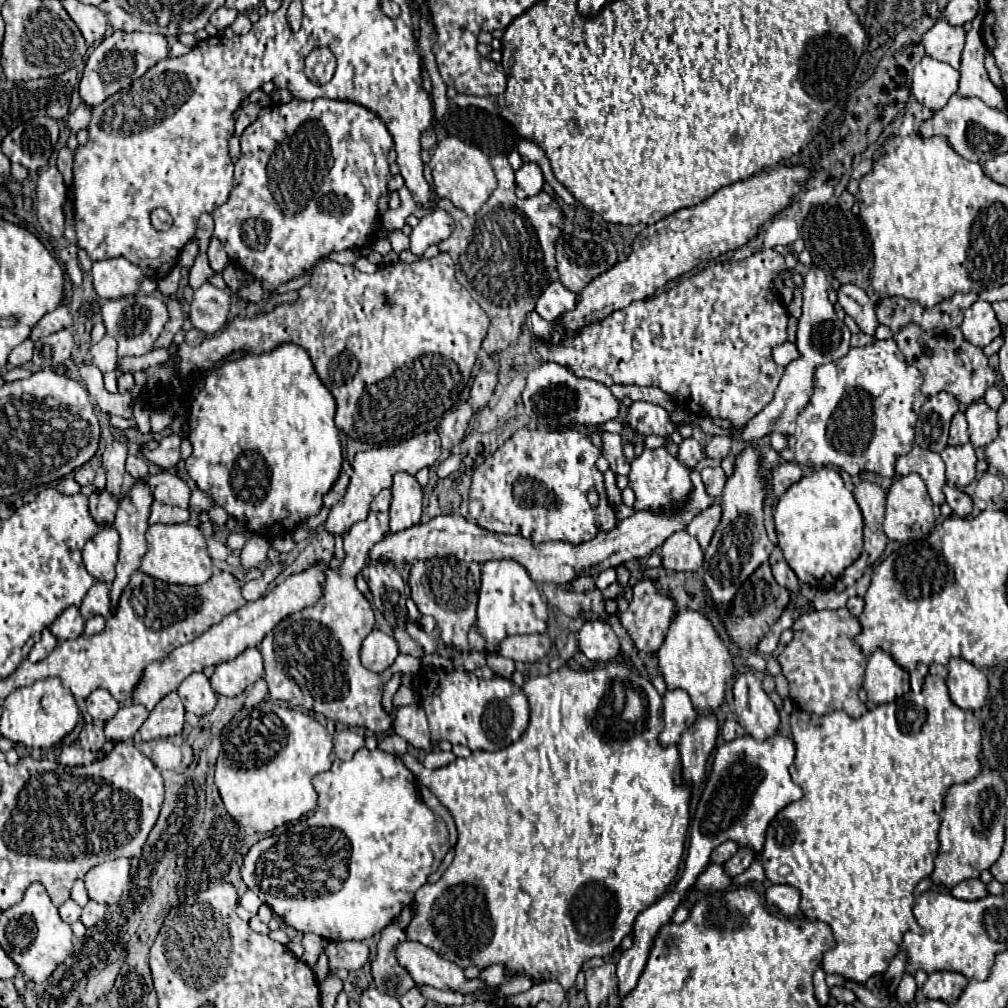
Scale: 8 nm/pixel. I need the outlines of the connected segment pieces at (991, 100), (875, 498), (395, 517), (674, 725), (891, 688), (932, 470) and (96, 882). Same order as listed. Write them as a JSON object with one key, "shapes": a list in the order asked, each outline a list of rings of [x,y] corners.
{"shapes":[[[[978,13],[976,19],[972,21],[972,27],[966,35],[966,47],[962,51],[962,65],[960,65],[960,80],[958,94],[962,97],[978,97],[982,99],[988,107],[994,109],[1004,109],[1006,99],[1002,91],[992,85],[988,79],[988,73],[984,69],[984,53],[986,45],[980,37],[980,25],[982,25],[984,13]]],[[[860,481],[854,485],[852,493],[864,515],[864,551],[868,553],[868,567],[872,567],[888,543],[883,531],[886,491],[878,483]]],[[[398,471],[392,483],[390,531],[398,533],[402,529],[418,525],[420,515],[422,515],[422,487],[414,475]]],[[[682,689],[666,691],[664,695],[664,729],[658,735],[662,745],[676,745],[682,731],[686,731],[696,721],[696,709]]],[[[878,649],[870,655],[862,687],[868,693],[868,701],[876,705],[894,701],[896,695],[910,691],[908,673],[884,649]]],[[[918,445],[912,447],[912,451],[896,461],[896,473],[898,475],[908,475],[908,473],[918,473],[936,505],[944,503],[942,497],[942,487],[946,485],[944,477],[944,461],[940,459],[938,453],[930,449],[922,449]]],[[[120,857],[92,867],[86,873],[84,883],[90,899],[104,905],[116,903],[130,883],[130,859]]]]}

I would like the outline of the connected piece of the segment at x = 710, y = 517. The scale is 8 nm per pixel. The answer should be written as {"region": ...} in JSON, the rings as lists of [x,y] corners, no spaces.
{"region":[[[712,505],[710,509],[706,509],[706,511],[702,511],[698,517],[694,517],[694,521],[688,525],[688,533],[692,535],[692,537],[696,537],[698,539],[698,543],[700,543],[700,547],[708,547],[708,543],[710,543],[710,539],[712,539],[712,535],[714,535],[714,529],[716,529],[716,525],[720,523],[720,515],[722,515],[722,509],[720,509],[720,505]]]}

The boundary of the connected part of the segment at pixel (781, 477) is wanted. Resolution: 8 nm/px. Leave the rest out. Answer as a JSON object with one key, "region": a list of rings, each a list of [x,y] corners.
{"region":[[[788,461],[788,463],[782,463],[776,471],[772,471],[772,479],[770,479],[770,485],[772,485],[772,493],[776,497],[780,497],[792,483],[796,483],[798,479],[802,477],[802,469]]]}

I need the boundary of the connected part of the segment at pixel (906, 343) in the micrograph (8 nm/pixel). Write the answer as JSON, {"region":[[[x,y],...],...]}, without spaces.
{"region":[[[908,323],[894,335],[894,341],[898,349],[904,353],[906,363],[914,365],[924,375],[924,383],[920,389],[926,397],[946,391],[946,393],[952,393],[962,403],[962,407],[966,407],[982,399],[986,389],[992,387],[996,381],[996,373],[994,369],[988,367],[988,359],[982,353],[982,349],[970,345],[962,337],[962,331],[958,327],[924,331],[922,327]]]}

